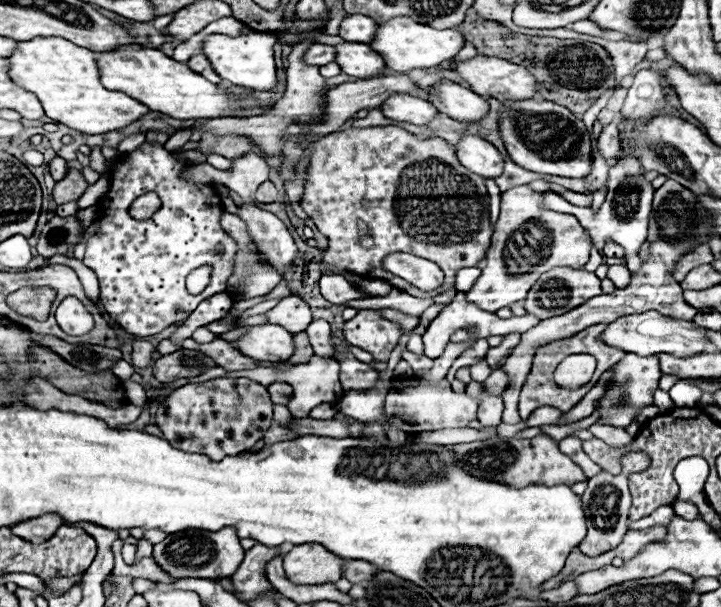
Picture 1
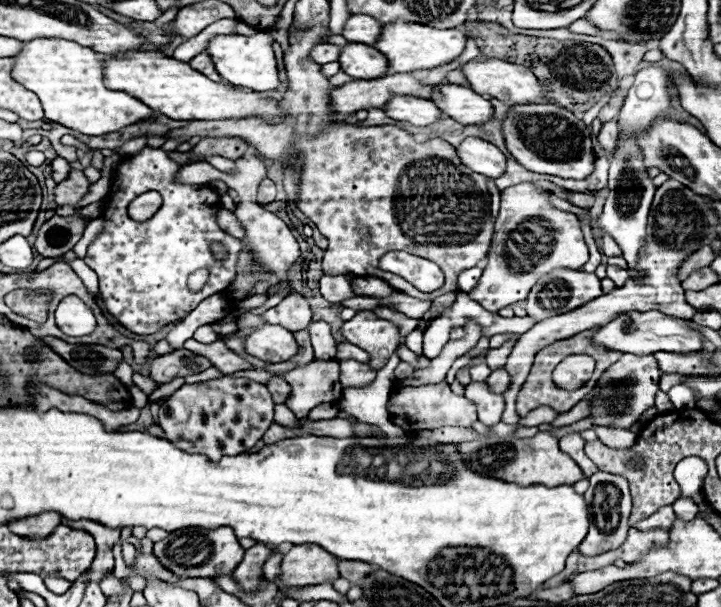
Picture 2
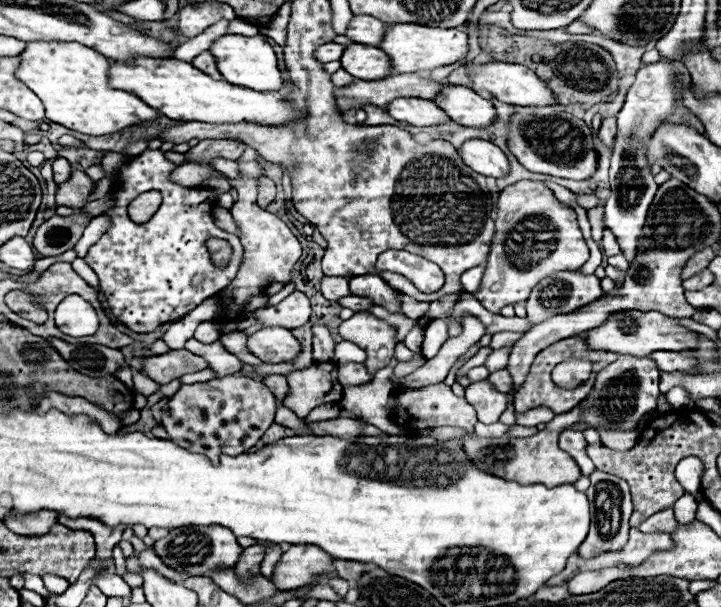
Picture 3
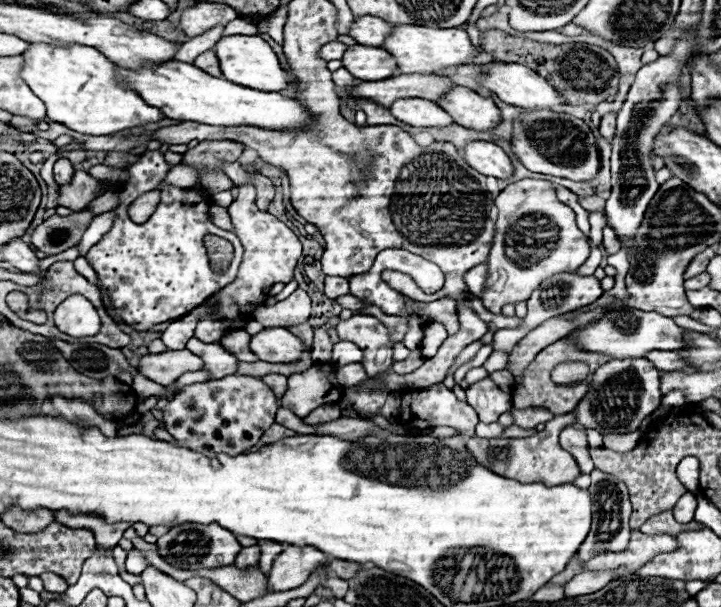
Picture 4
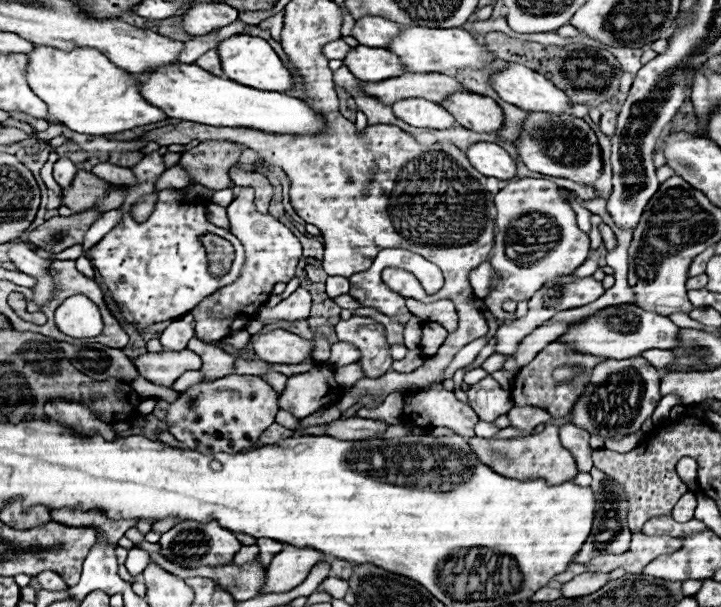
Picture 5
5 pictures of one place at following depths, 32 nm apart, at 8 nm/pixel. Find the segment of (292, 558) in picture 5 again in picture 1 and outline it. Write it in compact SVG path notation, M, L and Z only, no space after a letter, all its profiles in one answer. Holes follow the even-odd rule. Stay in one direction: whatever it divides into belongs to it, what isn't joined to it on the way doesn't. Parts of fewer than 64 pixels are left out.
M294 546L284 556L284 572L294 584L328 584L342 578L344 562L324 546Z

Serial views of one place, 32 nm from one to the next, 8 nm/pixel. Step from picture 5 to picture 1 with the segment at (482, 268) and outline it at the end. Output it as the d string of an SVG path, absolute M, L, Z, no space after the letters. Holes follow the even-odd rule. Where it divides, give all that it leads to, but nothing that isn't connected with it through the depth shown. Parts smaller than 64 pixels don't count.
M460 268L456 272L456 290L458 292L466 292L468 288L472 288L470 284L476 280L476 276L478 276L478 270L476 272L468 272L468 268Z

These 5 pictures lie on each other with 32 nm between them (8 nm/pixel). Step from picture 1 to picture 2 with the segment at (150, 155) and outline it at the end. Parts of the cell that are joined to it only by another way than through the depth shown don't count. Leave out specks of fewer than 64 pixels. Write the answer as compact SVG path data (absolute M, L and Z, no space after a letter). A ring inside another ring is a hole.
M144 146L140 152L124 156L114 170L112 188L104 200L104 230L90 242L84 258L100 278L100 296L106 310L118 324L140 336L154 334L168 324L184 320L204 298L224 292L236 274L240 242L216 224L220 196L206 184L190 186L178 182L178 170L180 164L168 158L168 152L162 148ZM148 190L160 192L162 208L150 220L134 222L126 212L128 204ZM212 242L222 242L228 248L224 260L214 258L210 250ZM198 268L208 268L212 276L208 284L194 294L186 288L186 282Z

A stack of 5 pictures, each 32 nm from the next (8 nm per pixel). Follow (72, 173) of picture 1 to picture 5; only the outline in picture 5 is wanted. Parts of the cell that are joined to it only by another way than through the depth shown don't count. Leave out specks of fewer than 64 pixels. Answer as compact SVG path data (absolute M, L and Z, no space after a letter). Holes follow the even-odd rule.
M78 170L74 182L68 188L62 188L60 202L74 212L84 212L90 210L94 202L104 198L110 190L114 190L114 186L106 180L100 180L86 170Z

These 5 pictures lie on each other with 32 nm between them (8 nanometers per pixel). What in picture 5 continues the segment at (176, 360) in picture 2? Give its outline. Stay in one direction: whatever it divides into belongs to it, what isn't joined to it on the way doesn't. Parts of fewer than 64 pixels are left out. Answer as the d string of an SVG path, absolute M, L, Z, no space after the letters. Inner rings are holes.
M190 350L180 352L146 352L136 358L136 368L140 376L154 384L172 386L184 372L200 370L202 360Z

